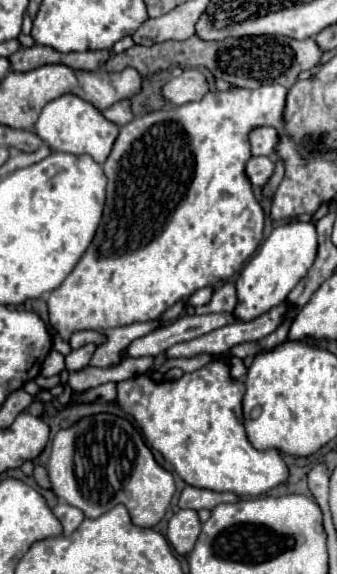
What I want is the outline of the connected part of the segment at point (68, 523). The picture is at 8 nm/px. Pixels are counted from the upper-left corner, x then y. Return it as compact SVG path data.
M59 503L57 507L53 507L53 513L61 521L65 537L69 537L81 525L81 521L85 519L85 515L77 507L71 507L67 503Z

